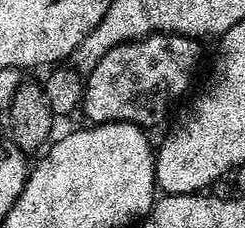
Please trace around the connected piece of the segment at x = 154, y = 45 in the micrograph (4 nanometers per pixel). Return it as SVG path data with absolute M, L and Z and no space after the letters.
M150 34L148 38L139 38L136 42L123 42L119 46L114 46L109 52L105 52L105 56L101 56L101 60L97 64L97 68L93 68L86 75L85 85L83 88L83 101L81 103L81 114L88 118L88 123L105 123L105 122L131 122L142 128L150 128L155 126L167 114L167 109L186 92L191 86L191 77L195 74L195 69L199 66L199 46L200 43L194 38L187 38L184 34Z

